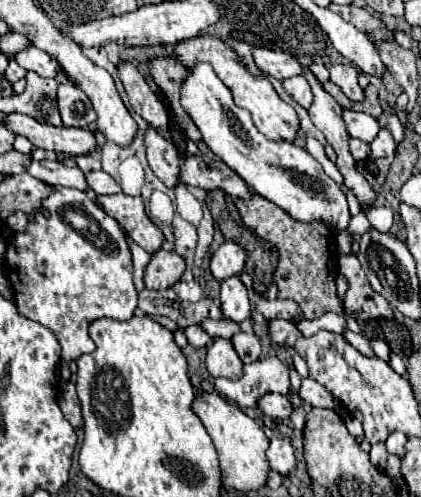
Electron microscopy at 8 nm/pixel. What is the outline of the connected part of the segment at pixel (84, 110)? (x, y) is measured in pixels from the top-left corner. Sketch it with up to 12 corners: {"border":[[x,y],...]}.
{"border":[[75,84],[59,86],[63,126],[89,128],[93,104]]}

